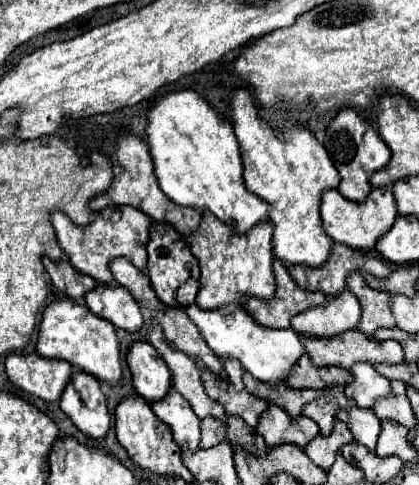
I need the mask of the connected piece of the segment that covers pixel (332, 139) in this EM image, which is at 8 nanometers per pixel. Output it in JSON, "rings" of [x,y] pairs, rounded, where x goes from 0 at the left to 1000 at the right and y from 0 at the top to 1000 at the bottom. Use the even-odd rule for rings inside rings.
{"rings":[[[819,223],[780,260],[776,268],[776,305],[785,313],[785,322],[795,326],[800,346],[809,351],[814,375],[809,375],[809,396],[828,408],[828,412],[871,412],[885,396],[885,379],[881,367],[895,351],[924,342],[928,334],[928,301],[909,289],[905,272],[876,252],[866,247],[847,227],[838,223]]]}

